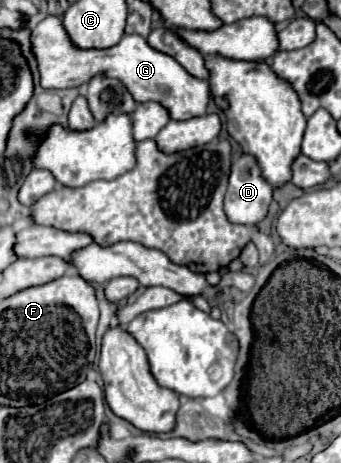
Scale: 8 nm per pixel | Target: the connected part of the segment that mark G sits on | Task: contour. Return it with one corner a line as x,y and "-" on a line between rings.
46,16
32,30
30,42
42,88
72,88
88,82
96,74
106,74
110,78
118,78
130,90
136,102
160,102
172,120
190,120
206,114
210,102
208,80
190,76
172,56
150,48
142,36
124,34
124,38
112,48
80,50
70,42
62,22
56,16

